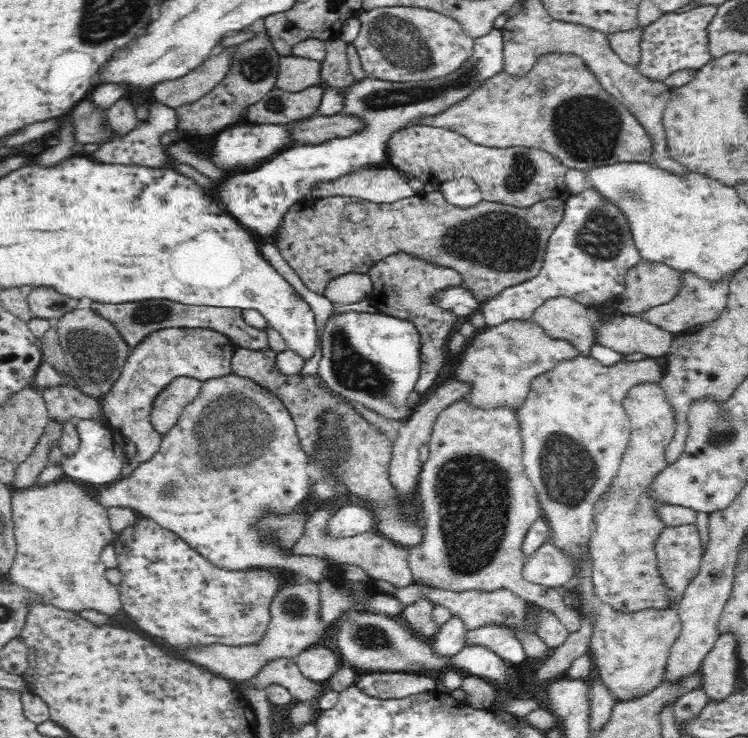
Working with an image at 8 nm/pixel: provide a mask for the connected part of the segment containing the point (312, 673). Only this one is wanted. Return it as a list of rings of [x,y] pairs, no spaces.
[[[314,645],[294,657],[302,674],[317,683],[325,683],[342,665],[340,656],[328,646]]]

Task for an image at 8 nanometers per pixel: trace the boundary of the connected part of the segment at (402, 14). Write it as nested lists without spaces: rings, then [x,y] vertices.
[[[386,6],[369,11],[360,11],[357,15],[360,30],[353,41],[362,69],[372,78],[384,81],[418,82],[434,80],[458,70],[473,53],[474,40],[461,29],[457,20],[433,10],[406,6]]]

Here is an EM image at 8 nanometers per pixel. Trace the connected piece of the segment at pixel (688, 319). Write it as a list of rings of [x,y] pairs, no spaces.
[[[681,274],[681,278],[684,286],[681,287],[680,292],[676,294],[675,298],[672,298],[670,303],[652,308],[642,315],[636,315],[638,319],[673,335],[684,334],[688,328],[706,325],[717,320],[720,312],[728,304],[729,286],[712,286],[712,282],[700,282],[700,278],[684,278],[684,274]]]

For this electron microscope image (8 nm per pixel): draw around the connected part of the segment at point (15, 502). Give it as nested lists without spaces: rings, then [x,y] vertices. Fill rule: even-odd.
[[[61,479],[44,488],[18,490],[12,495],[11,509],[17,547],[8,580],[62,610],[96,609],[116,615],[122,608],[121,598],[117,586],[106,578],[101,554],[117,533],[111,529],[104,506],[88,490]]]

